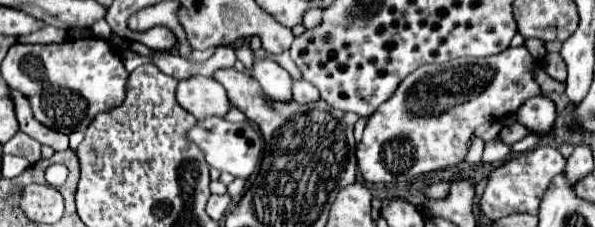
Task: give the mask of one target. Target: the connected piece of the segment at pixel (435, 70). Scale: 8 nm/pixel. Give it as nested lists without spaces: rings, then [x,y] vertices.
[[[526,46],[506,48],[500,54],[476,60],[452,60],[444,64],[424,64],[412,74],[408,74],[396,88],[396,92],[386,100],[368,120],[364,128],[362,142],[358,144],[356,158],[358,168],[368,182],[408,182],[420,174],[442,170],[446,166],[456,166],[464,160],[468,152],[468,142],[476,126],[484,122],[502,120],[506,114],[516,112],[528,98],[540,94],[540,86],[534,80],[534,58]]]

